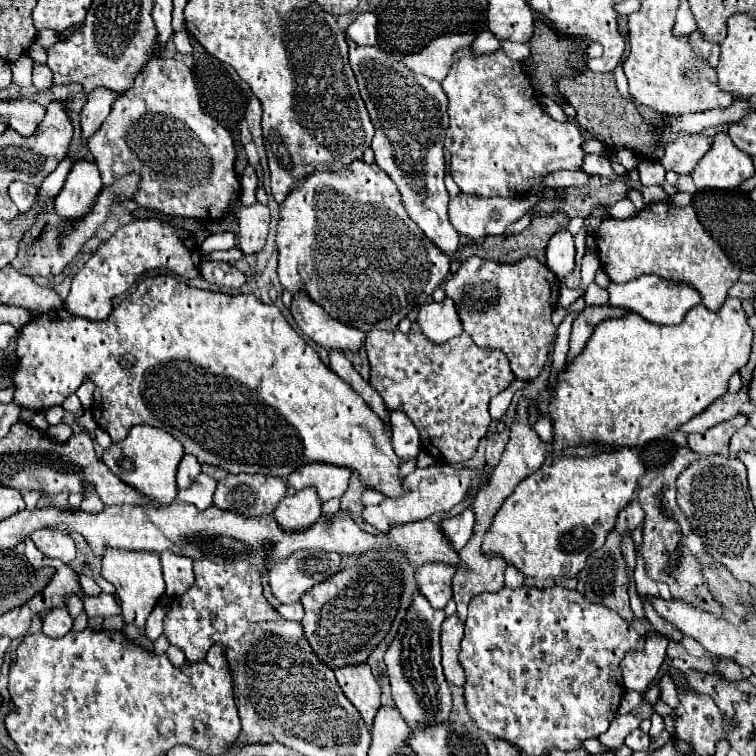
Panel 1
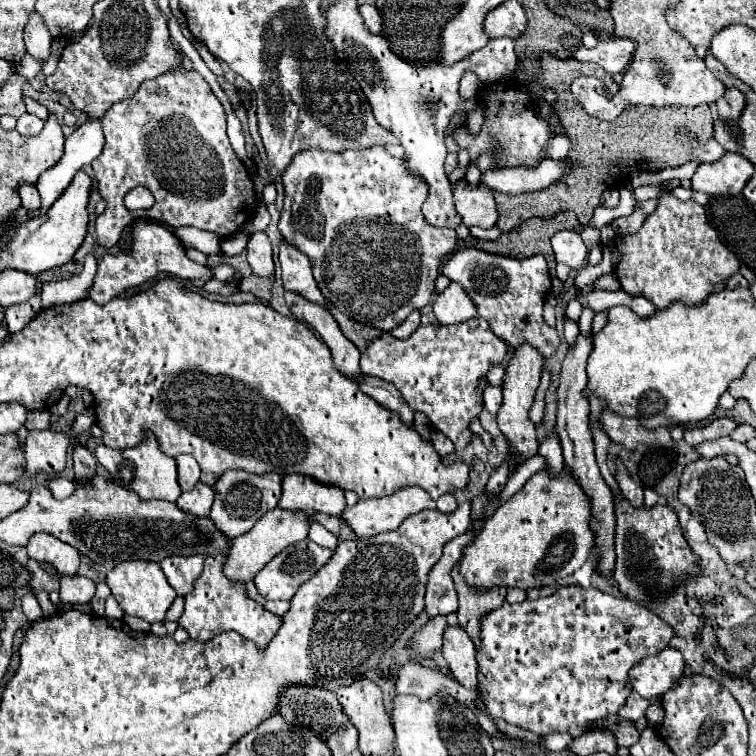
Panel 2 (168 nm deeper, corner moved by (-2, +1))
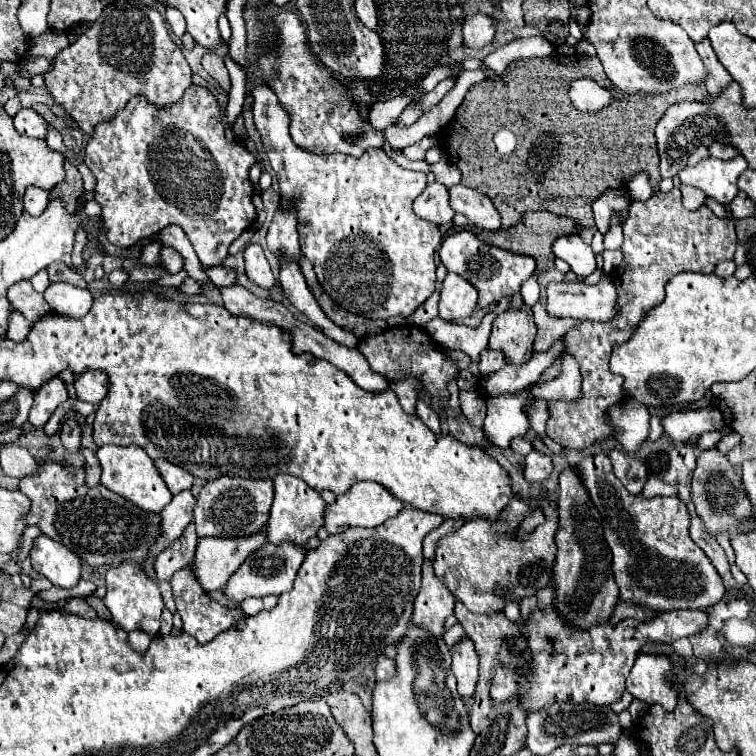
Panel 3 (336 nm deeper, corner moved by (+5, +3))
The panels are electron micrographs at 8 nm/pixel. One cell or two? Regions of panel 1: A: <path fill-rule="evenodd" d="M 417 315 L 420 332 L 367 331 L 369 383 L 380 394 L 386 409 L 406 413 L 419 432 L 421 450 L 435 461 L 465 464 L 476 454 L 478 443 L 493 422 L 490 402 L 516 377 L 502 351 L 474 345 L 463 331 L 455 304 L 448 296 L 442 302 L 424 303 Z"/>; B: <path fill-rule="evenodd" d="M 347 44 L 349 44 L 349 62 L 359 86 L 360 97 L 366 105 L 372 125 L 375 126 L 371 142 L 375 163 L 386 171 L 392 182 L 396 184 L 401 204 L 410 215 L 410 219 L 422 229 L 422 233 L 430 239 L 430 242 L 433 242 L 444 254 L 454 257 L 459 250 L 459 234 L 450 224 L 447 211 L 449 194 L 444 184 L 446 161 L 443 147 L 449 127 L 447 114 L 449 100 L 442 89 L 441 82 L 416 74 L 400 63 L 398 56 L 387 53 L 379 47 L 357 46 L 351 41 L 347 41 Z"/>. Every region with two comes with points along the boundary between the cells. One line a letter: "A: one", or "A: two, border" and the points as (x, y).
A: two, border (463, 331), (437, 344), (430, 342), (419, 332)
B: one

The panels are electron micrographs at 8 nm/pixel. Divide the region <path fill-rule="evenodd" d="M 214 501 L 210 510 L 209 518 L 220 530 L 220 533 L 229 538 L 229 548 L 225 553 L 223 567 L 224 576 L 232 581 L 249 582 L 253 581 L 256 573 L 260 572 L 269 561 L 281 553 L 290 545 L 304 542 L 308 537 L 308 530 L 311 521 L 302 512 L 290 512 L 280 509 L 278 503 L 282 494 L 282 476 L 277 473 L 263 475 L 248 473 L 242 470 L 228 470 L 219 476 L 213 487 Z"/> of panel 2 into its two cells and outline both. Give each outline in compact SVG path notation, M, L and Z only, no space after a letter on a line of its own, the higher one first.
M228 470L219 476L213 491L214 501L209 518L220 533L235 538L248 533L256 521L278 506L282 494L282 476L277 473L258 475L248 471Z
M280 506L271 509L260 520L256 521L254 528L248 533L229 538L229 548L225 553L223 567L224 576L232 581L253 581L256 573L259 573L260 569L266 566L278 553L281 553L283 549L300 543L300 541L304 542L304 539L308 537L310 525L311 521L309 521L305 513L290 512L280 509Z

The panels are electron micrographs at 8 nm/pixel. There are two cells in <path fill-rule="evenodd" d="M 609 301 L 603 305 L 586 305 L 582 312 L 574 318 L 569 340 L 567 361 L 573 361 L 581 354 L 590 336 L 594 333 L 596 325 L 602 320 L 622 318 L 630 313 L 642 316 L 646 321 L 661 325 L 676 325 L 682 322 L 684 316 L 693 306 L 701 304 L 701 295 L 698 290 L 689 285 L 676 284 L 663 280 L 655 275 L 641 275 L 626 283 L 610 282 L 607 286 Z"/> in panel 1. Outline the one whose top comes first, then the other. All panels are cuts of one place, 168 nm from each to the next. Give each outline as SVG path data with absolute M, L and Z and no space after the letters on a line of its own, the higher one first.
M641 275L626 283L610 282L607 286L609 301L613 307L628 309L630 313L642 316L646 321L661 325L676 325L682 322L684 316L693 306L701 304L698 290L689 285L676 284L663 280L655 275Z
M607 303L603 305L586 305L585 307L574 318L569 340L569 351L566 357L567 361L573 361L575 357L581 354L590 336L594 333L596 325L600 324L602 320L622 318L630 314L628 309L613 307Z

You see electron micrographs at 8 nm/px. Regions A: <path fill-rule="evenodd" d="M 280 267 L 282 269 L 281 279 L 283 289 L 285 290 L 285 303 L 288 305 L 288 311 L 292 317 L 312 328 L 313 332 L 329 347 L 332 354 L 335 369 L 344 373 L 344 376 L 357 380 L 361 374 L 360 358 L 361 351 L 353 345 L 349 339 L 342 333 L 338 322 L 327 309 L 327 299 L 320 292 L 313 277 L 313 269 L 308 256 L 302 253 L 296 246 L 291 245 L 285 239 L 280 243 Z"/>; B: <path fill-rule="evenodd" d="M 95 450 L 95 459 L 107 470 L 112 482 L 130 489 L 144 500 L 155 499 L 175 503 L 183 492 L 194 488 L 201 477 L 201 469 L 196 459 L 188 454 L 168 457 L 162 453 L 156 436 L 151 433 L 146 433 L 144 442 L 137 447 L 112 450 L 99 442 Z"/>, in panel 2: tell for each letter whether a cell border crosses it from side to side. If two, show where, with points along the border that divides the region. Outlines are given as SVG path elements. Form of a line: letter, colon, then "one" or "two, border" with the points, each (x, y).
A: two, border (285, 292), (299, 293), (306, 299), (312, 300), (326, 308)
B: two, border (175, 458), (177, 483), (183, 491)

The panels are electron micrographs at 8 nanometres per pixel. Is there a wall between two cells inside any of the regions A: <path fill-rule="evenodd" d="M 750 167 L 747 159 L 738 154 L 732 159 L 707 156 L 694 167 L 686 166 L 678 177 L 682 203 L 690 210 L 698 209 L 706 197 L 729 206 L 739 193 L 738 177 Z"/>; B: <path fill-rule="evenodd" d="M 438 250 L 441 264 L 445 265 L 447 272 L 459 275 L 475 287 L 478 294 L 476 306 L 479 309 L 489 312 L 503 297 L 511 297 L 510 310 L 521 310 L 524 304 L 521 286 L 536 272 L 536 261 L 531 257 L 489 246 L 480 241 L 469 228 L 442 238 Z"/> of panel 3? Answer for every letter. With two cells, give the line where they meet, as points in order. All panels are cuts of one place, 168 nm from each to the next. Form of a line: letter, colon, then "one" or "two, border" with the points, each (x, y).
A: two, border (681, 184), (692, 185), (706, 196)
B: one

